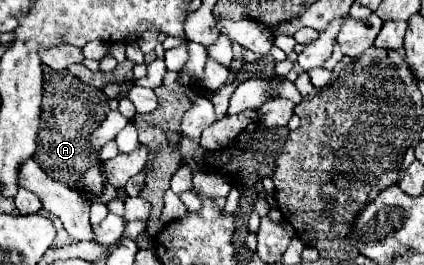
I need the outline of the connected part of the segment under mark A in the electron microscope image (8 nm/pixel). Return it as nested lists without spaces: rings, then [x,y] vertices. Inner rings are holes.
[[[43,66],[43,108],[41,108],[41,128],[37,136],[35,160],[39,166],[57,182],[75,188],[77,192],[87,194],[81,186],[81,176],[91,166],[101,166],[99,154],[87,148],[87,136],[99,126],[103,116],[109,112],[109,98],[103,90],[83,84],[71,72],[55,72]]]

